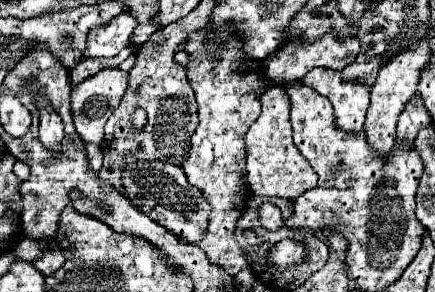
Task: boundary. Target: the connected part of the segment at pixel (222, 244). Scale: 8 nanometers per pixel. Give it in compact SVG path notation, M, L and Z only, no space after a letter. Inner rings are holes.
M196 30L188 36L184 44L184 52L190 56L186 64L188 80L196 92L198 102L198 128L192 138L192 146L188 158L182 162L182 170L192 186L196 186L206 202L212 206L210 212L210 226L206 228L204 240L198 244L208 260L226 270L226 274L236 276L240 270L250 268L248 256L234 240L236 222L246 210L250 200L250 186L246 180L246 146L244 136L248 128L260 116L260 96L274 86L288 86L286 82L272 82L266 76L264 66L260 60L250 58L244 54L242 36L234 34L224 42L210 42L206 36L208 30Z

